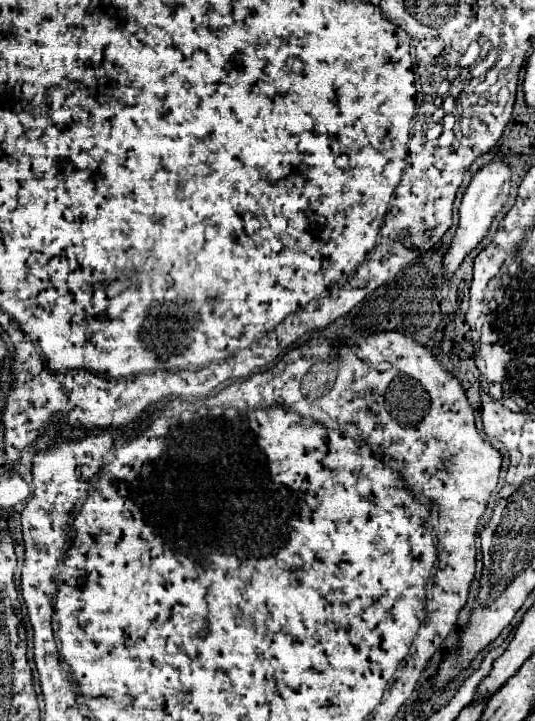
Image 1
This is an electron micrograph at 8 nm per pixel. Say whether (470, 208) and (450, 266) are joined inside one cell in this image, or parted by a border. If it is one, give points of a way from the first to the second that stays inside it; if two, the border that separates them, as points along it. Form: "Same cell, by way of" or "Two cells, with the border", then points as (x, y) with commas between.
Same cell, by way of (466, 237)

